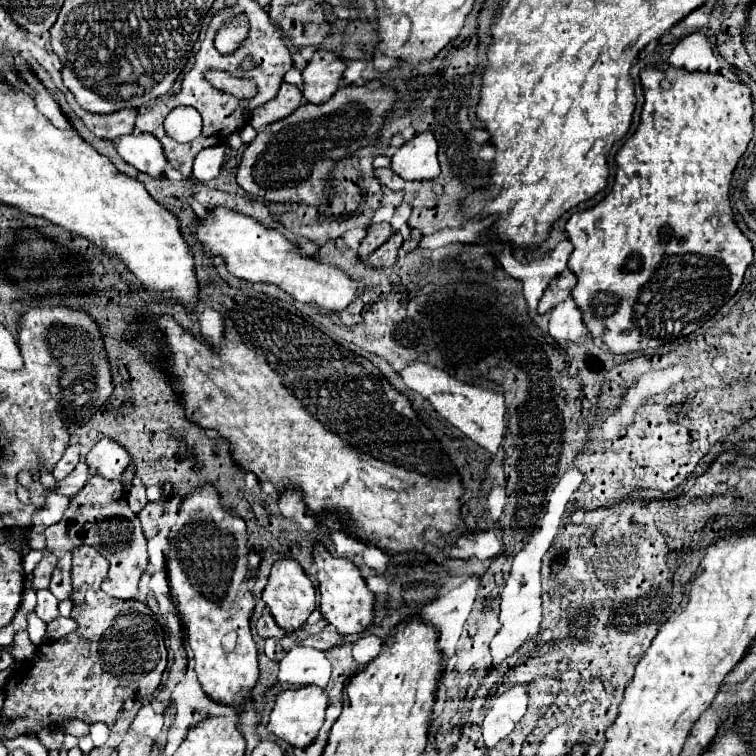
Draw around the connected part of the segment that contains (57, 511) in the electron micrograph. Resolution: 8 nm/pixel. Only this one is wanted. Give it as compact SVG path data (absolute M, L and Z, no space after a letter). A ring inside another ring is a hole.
M50 492L46 496L44 508L40 512L36 512L36 516L32 518L32 530L34 532L44 532L48 526L56 524L62 518L62 514L66 512L68 504L70 504L70 498L60 496L56 492Z

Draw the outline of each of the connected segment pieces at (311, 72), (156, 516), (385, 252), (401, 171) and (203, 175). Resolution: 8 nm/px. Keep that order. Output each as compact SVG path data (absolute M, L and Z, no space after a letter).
M316 50L306 70L302 72L304 98L312 104L322 104L330 100L342 82L344 70L346 62L340 56L328 50Z
M164 494L160 498L160 502L148 502L140 512L138 512L138 518L142 522L142 530L144 530L144 536L154 536L158 532L158 520L162 518L164 514Z
M394 234L388 244L382 244L372 256L368 256L368 260L364 260L364 264L368 268L386 268L392 266L398 258L398 248L402 246L402 236Z
M422 132L416 134L412 140L408 140L404 146L400 146L396 150L396 154L392 156L392 170L402 176L404 180L430 180L436 178L440 174L440 164L438 164L438 144L432 132Z
M218 144L218 146L210 146L201 150L194 158L194 166L192 166L194 178L200 182L208 182L216 178L226 160L224 152L226 152L226 144Z

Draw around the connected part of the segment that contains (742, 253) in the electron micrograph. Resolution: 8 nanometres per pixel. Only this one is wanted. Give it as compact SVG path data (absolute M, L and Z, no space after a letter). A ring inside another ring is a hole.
M658 66L658 68L644 68L640 72L642 88L644 88L644 108L642 108L642 120L636 128L636 132L622 144L622 148L616 154L616 176L614 186L608 192L608 196L596 204L596 208L588 208L582 212L576 212L570 216L566 224L568 240L574 246L574 252L570 254L568 268L576 274L578 284L572 290L572 298L578 304L582 312L582 320L586 328L590 330L592 338L600 338L612 354L628 354L648 348L658 348L670 342L676 342L692 332L696 332L704 322L708 322L740 288L744 272L748 264L752 262L752 242L734 222L734 212L730 208L730 180L734 174L734 168L742 154L746 152L748 142L752 140L754 132L754 110L752 110L752 98L750 88L742 82L726 80L722 74L710 74L710 72L688 72L684 68L672 68L672 66Z

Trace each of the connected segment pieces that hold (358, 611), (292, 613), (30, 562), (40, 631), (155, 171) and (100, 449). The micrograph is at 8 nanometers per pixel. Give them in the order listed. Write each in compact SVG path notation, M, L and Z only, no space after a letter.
M324 544L314 546L314 564L318 568L316 578L320 580L320 612L332 624L340 634L352 634L362 632L374 618L372 606L374 606L374 594L368 590L364 578L360 576L360 570L348 560L348 558L334 558Z
M282 558L272 566L268 584L262 592L262 600L266 602L278 626L282 626L286 632L292 632L292 630L298 630L308 620L310 612L316 608L316 590L296 560Z
M30 550L24 556L24 574L30 574L42 558L44 558L44 550Z
M34 612L28 616L28 634L34 646L40 646L44 642L44 632L46 632L46 624L40 622L40 618L34 616Z
M136 132L136 134L120 136L116 142L116 148L118 148L118 154L136 170L152 178L164 176L168 160L164 156L164 148L160 140L156 140L152 134Z
M106 436L88 452L86 462L92 474L100 474L108 480L114 480L120 478L120 474L130 466L132 458L128 456L128 450L120 448L116 440L108 440Z

